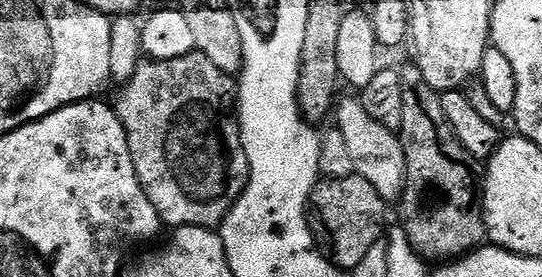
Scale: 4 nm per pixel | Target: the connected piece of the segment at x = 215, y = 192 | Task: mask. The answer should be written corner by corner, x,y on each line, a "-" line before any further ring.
194,51
179,59
142,60
120,91
122,91
121,98
118,99
117,105
115,104
115,112
121,121
121,126
125,129
125,142
129,145
129,157
133,161
133,170
151,203
151,207
161,216
162,222
169,227
190,225
200,229
213,229
220,226
225,216
229,214
229,208
237,201
239,194
244,191
248,176
248,161
241,146
241,126
237,124
235,116
234,78
228,73
219,71
202,53

